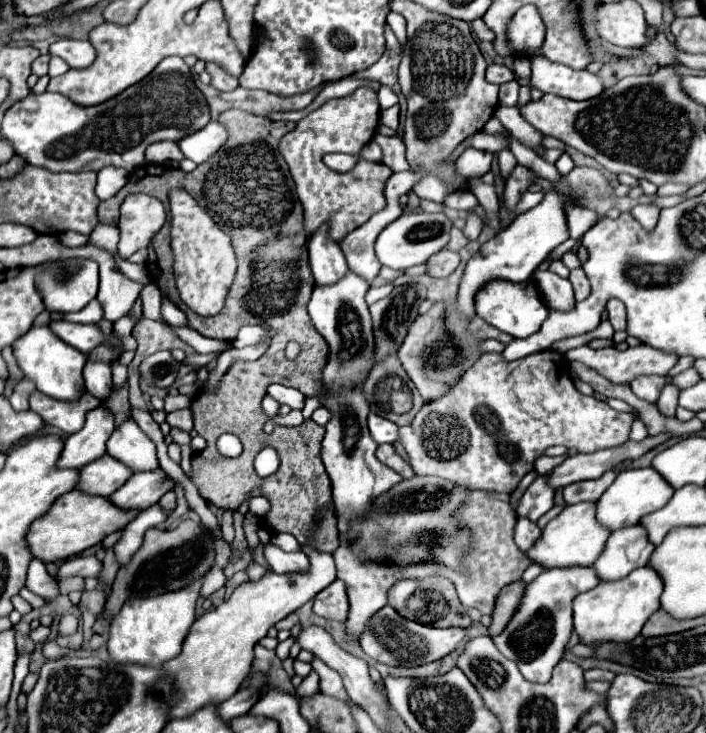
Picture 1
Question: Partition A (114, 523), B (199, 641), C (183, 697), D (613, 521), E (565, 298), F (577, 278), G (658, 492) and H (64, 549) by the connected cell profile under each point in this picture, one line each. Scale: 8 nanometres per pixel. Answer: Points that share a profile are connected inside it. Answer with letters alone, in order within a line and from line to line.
A H
B C
D G
E
F

